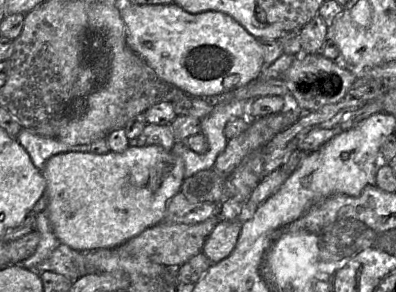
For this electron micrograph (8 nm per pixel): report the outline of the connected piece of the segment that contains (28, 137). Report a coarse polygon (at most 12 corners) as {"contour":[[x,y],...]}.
{"contour":[[26,129],[17,140],[40,171],[48,159],[88,152],[88,144],[68,145]]}

